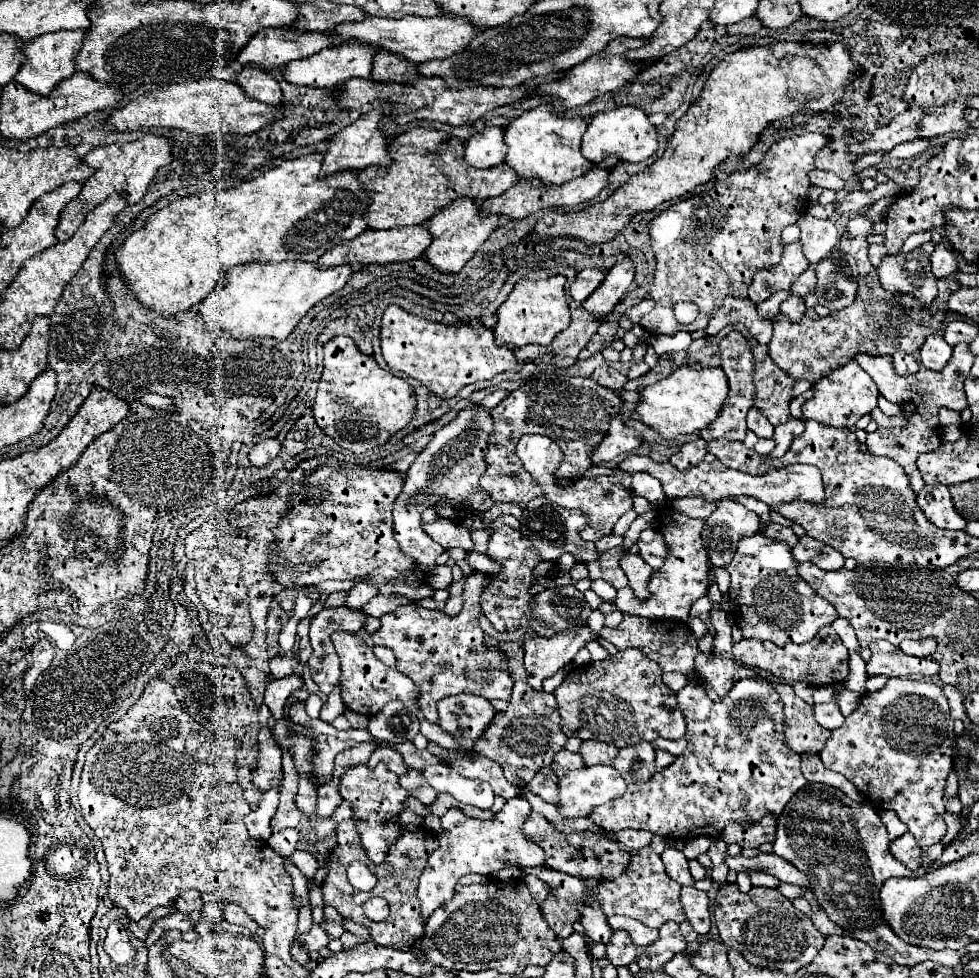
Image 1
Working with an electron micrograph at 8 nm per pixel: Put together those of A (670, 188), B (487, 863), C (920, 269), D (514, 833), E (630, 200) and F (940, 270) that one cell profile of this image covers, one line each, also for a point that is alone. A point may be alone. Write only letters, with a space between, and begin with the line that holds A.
A E
B D
C
F

